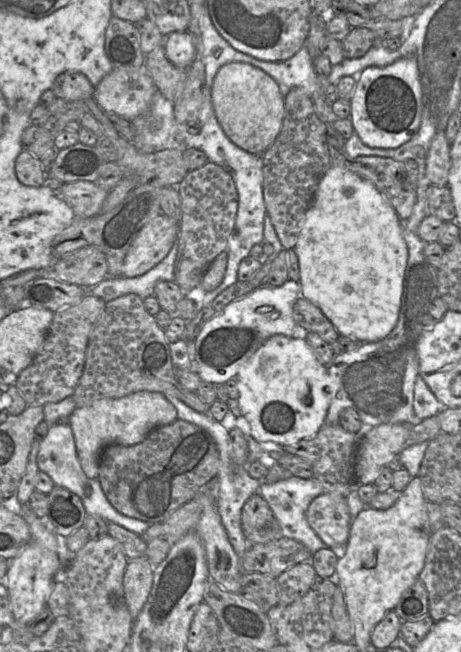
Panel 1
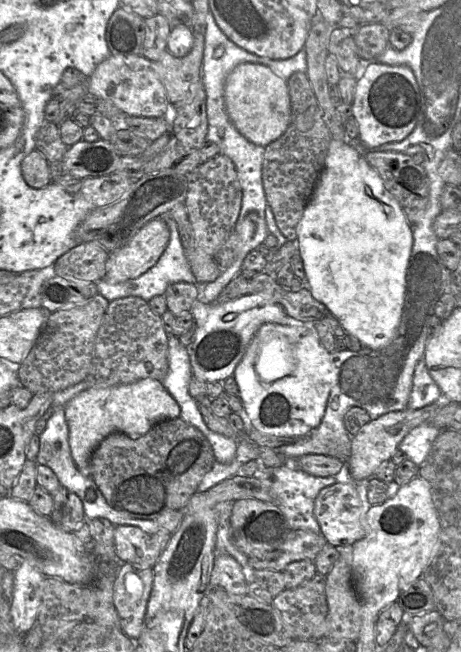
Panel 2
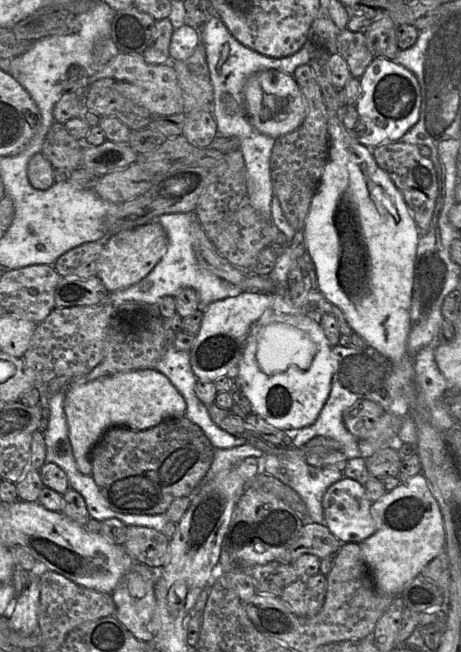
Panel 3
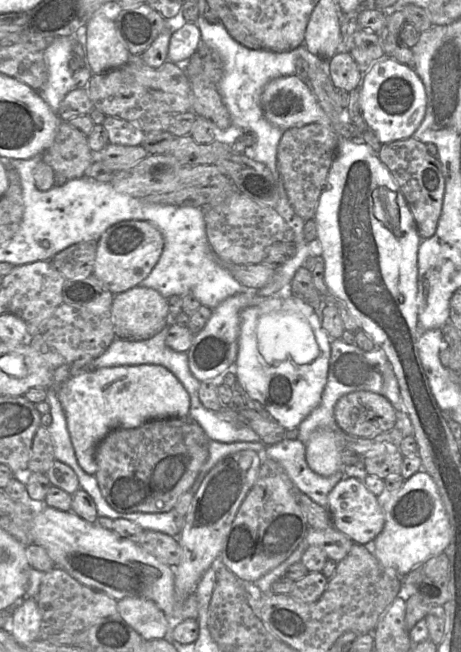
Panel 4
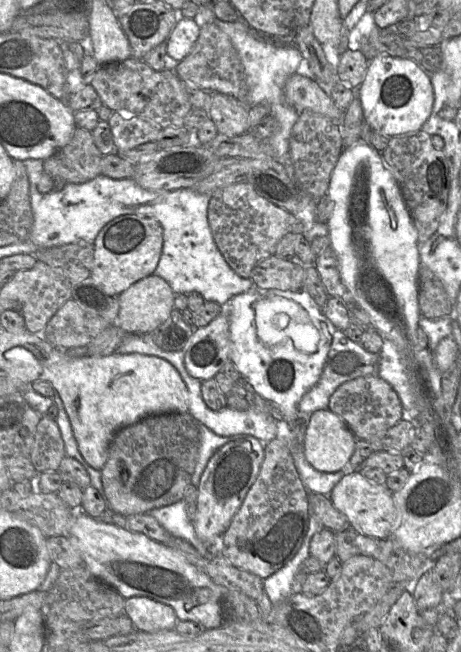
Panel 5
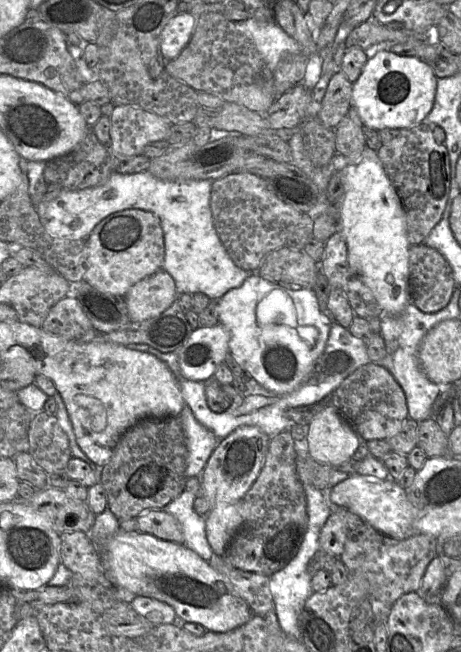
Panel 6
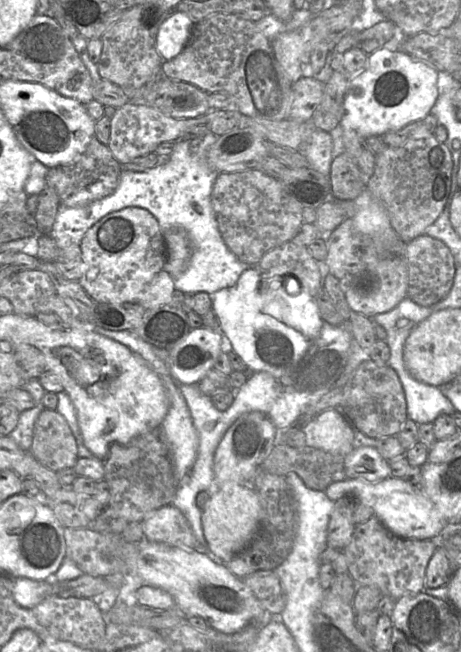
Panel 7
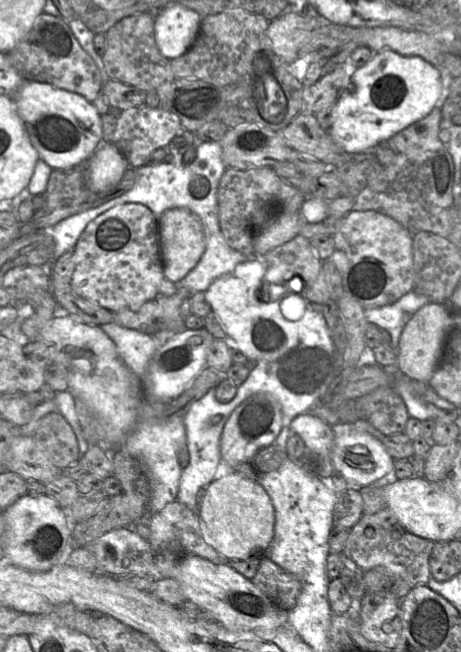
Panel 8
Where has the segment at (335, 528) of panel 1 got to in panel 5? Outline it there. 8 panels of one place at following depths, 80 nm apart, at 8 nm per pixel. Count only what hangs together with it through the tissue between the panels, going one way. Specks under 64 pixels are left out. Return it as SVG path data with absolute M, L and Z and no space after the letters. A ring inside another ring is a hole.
M360 472L344 476L332 489L329 499L334 507L346 516L350 527L368 537L391 538L396 524L393 494L385 485L370 482Z

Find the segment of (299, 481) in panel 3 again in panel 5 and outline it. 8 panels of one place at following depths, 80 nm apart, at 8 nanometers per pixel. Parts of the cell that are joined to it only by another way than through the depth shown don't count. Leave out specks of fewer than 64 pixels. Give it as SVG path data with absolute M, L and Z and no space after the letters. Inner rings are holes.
M297 435L296 443L288 442L288 447L300 480L309 494L324 494L329 496L335 485L344 477L343 471L327 473L318 471L312 467L302 452L303 446L301 443L298 443Z

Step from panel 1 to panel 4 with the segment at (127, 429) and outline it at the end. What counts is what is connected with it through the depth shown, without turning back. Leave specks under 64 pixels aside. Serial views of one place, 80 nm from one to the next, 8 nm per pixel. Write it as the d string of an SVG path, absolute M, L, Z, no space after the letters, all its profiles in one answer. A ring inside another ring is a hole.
M156 364L102 367L68 378L58 387L68 431L80 467L95 475L97 444L115 428L138 428L148 421L189 415L190 396L167 368Z

